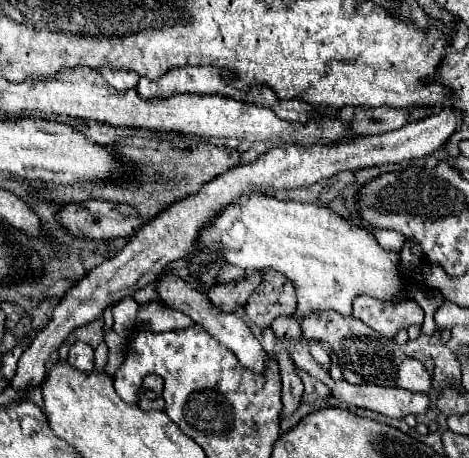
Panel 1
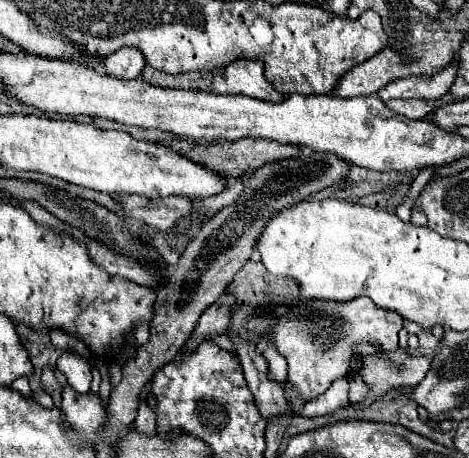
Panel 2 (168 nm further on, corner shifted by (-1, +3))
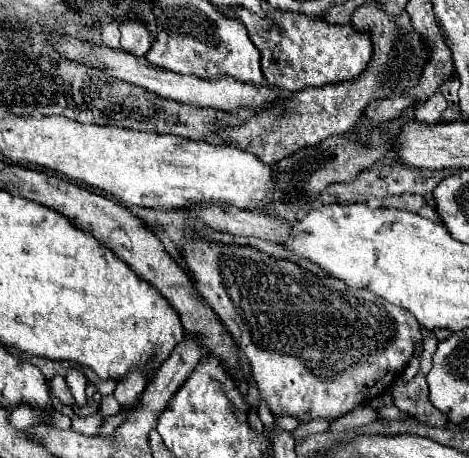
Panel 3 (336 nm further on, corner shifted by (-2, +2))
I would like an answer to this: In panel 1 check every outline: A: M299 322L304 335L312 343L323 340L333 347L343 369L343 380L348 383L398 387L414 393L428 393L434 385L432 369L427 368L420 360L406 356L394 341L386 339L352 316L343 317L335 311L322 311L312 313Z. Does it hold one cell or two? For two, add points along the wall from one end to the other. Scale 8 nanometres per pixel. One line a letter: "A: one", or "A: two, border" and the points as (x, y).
A: one

